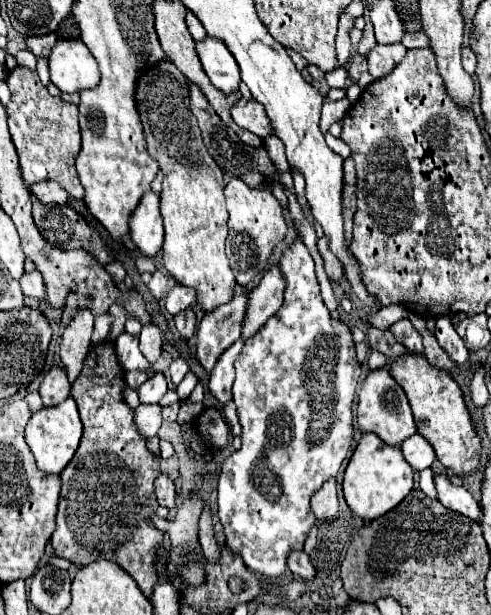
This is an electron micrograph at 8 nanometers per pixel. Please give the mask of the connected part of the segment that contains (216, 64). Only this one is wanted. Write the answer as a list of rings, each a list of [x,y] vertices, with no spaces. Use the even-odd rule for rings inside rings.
[[[206,34],[206,38],[196,44],[196,52],[200,56],[204,72],[218,90],[226,94],[238,92],[238,64],[222,40],[216,40],[214,36]]]

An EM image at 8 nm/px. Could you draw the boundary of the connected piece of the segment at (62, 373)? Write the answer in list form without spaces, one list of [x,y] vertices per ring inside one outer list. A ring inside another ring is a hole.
[[[54,366],[40,384],[40,396],[44,400],[44,406],[56,406],[64,402],[70,396],[70,382],[66,378],[66,370],[60,366]]]

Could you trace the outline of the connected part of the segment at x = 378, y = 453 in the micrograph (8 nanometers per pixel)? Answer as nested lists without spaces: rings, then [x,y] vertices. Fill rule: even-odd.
[[[362,434],[348,468],[344,472],[344,498],[350,506],[350,510],[364,518],[364,520],[374,520],[396,508],[412,490],[414,484],[414,470],[408,468],[408,462],[404,460],[400,448],[384,444],[378,436],[374,434]]]

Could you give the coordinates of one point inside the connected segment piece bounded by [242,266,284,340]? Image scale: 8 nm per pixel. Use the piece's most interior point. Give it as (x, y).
(265, 299)

